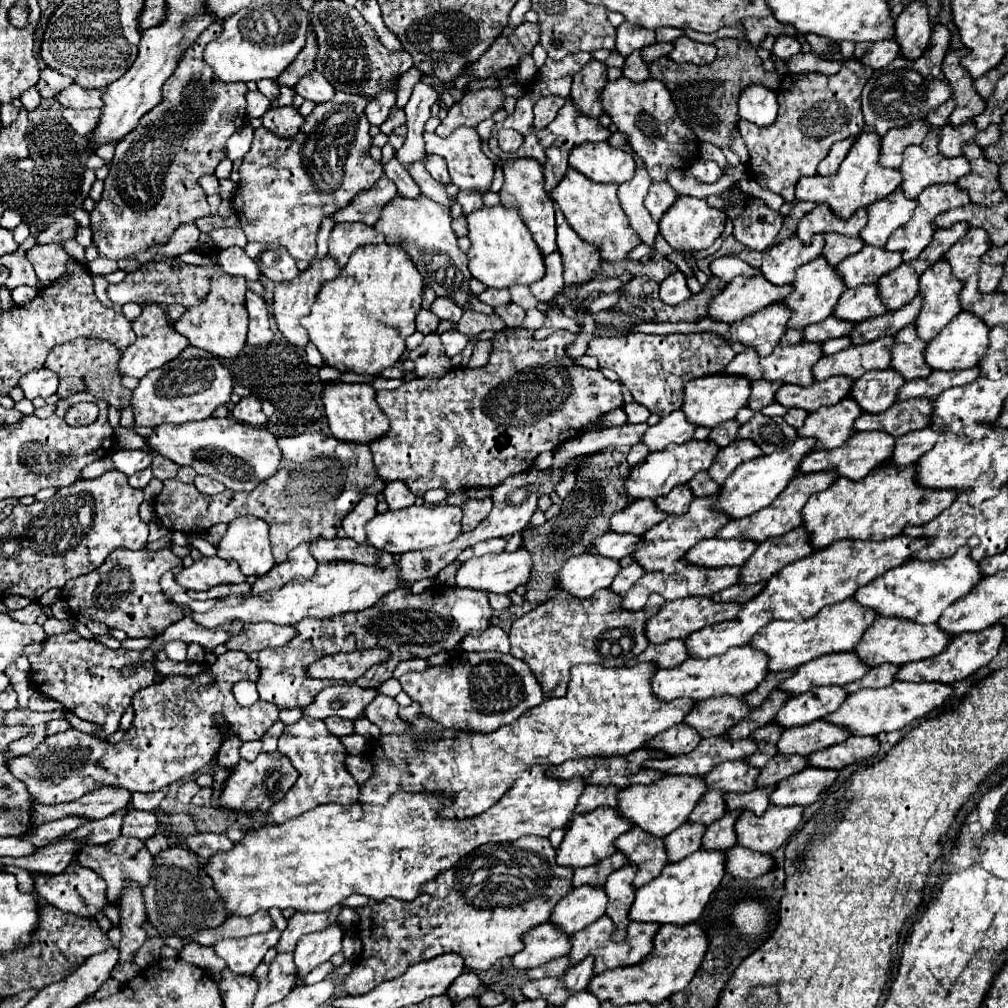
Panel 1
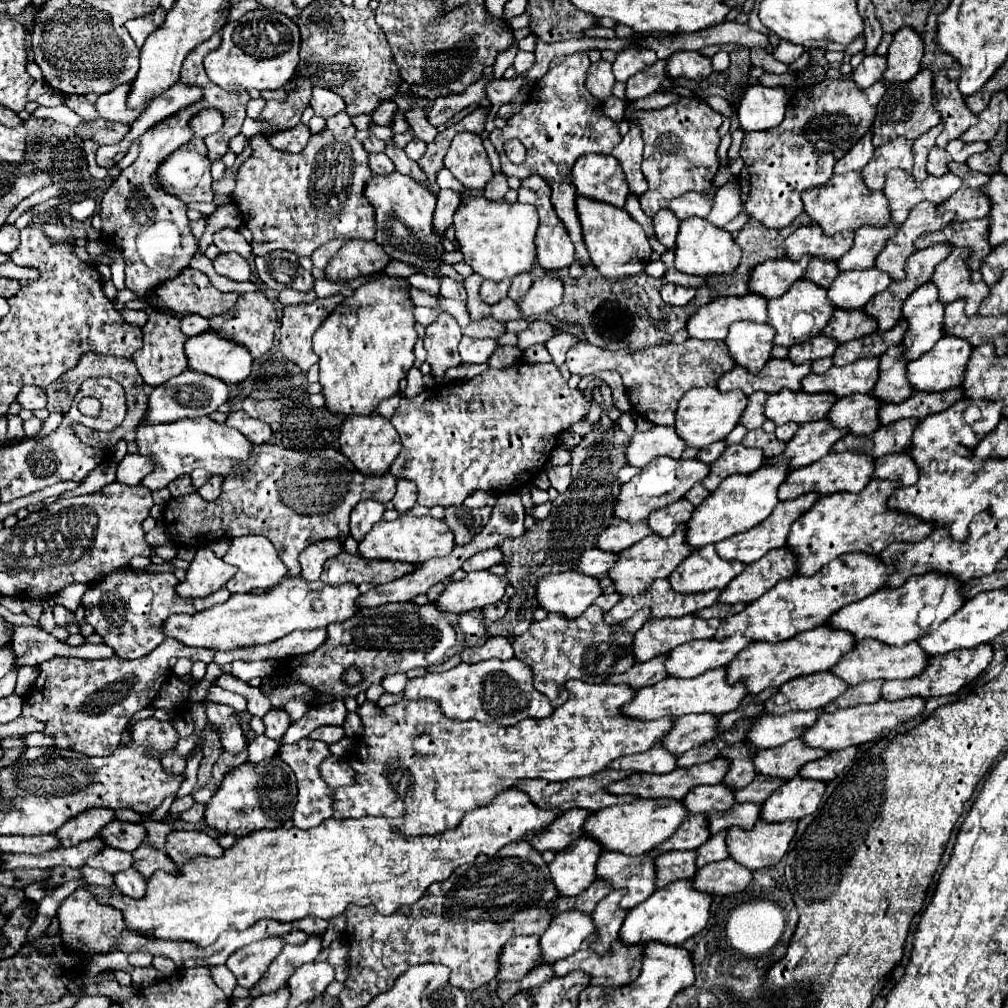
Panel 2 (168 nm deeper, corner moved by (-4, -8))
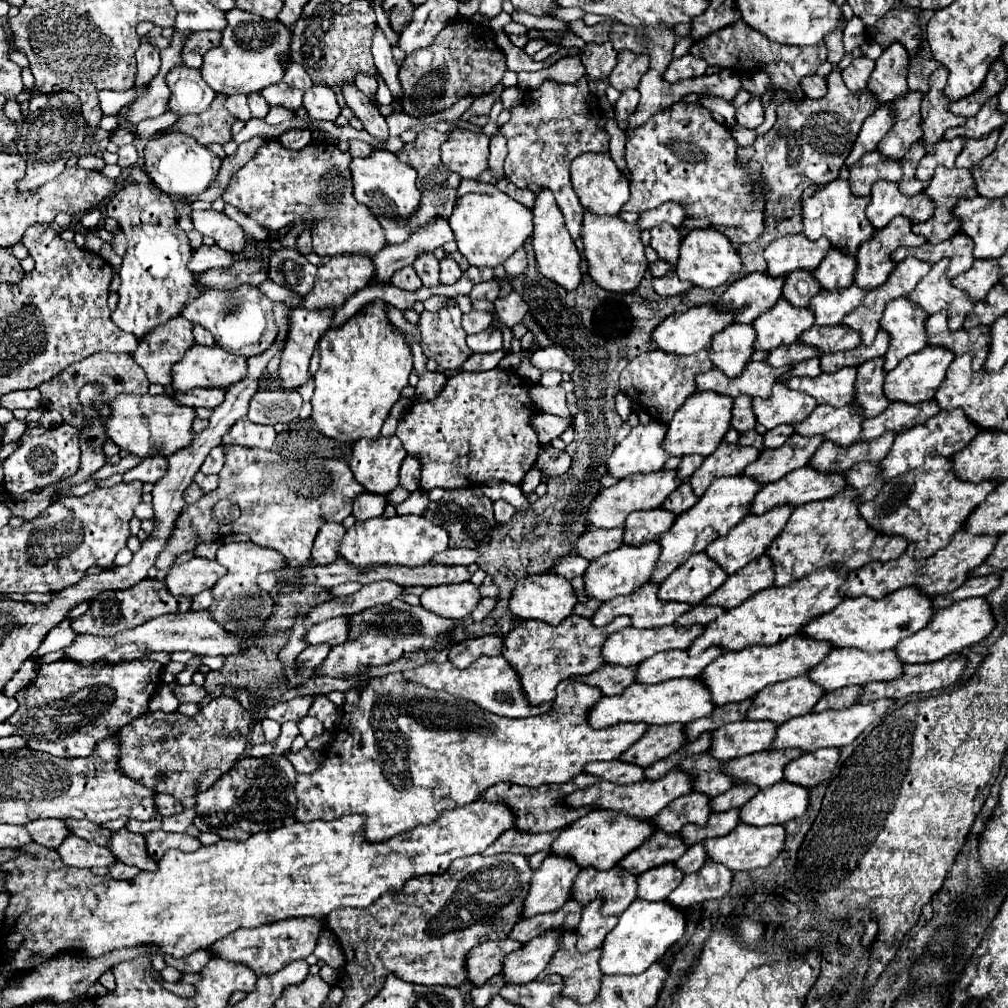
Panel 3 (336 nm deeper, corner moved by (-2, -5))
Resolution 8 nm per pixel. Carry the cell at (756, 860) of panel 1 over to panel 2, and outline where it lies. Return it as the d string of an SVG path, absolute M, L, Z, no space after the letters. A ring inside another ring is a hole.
M733 858L707 864L705 868L699 868L693 880L693 886L701 892L711 894L733 894L745 890L753 880L753 872L749 868L743 868Z

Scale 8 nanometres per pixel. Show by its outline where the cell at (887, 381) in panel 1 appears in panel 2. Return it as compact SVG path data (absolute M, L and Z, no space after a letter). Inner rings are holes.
M851 394L839 398L829 412L829 422L849 428L851 434L873 434L879 428L881 402L873 394Z

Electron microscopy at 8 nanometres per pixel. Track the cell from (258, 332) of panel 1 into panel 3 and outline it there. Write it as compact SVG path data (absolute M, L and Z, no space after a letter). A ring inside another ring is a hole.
M239 285L231 291L203 289L199 297L187 303L181 315L191 323L199 323L209 329L221 349L243 357L263 353L273 345L279 333L279 327L273 317L273 301L253 285Z

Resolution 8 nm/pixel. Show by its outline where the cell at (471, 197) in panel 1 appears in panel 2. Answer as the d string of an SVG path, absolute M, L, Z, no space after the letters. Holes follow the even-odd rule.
M497 174L497 176L491 180L489 188L483 190L483 196L485 196L487 200L501 200L501 198L505 196L507 190L509 190L509 186L507 186L507 178L505 178L503 174Z

